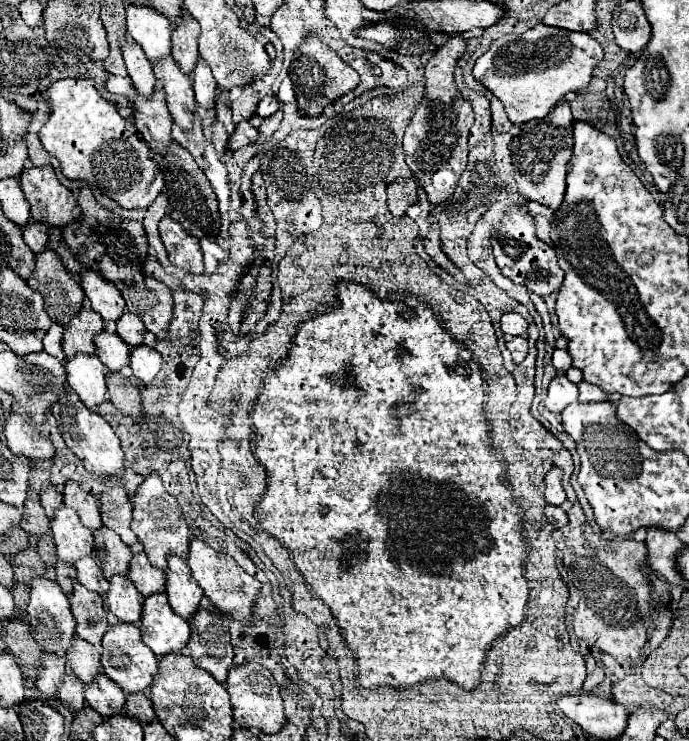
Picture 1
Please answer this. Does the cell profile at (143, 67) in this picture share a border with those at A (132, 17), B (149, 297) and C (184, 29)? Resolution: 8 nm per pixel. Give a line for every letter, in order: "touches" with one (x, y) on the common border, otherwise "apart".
A: touches (139, 47)
B: apart
C: apart

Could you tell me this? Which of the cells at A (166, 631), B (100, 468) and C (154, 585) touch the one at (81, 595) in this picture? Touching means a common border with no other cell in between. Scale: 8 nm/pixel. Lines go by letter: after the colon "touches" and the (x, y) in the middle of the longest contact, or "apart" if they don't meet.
A: apart
B: apart
C: apart

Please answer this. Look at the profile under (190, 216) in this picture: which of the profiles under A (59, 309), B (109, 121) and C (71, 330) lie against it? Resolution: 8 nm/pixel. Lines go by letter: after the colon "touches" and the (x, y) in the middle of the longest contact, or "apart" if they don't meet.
A: apart
B: touches (163, 180)
C: apart

